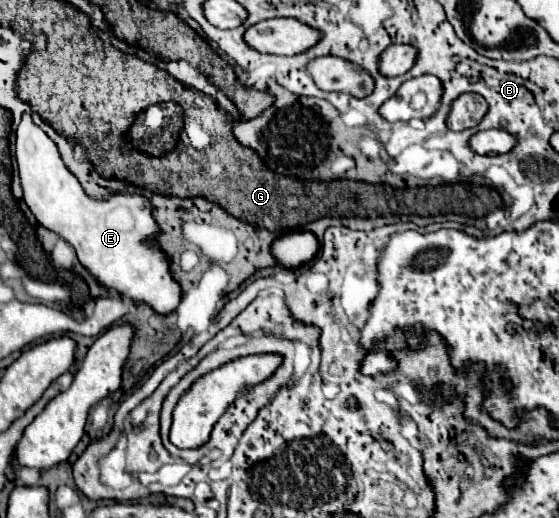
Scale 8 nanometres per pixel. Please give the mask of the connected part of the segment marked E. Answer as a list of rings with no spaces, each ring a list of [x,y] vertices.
[[[30,113],[22,115],[16,129],[16,161],[24,201],[38,223],[62,235],[76,249],[80,263],[104,287],[112,287],[138,303],[148,303],[162,315],[178,307],[180,283],[172,277],[168,253],[158,245],[162,231],[152,217],[150,199],[140,193],[112,193],[108,199],[88,197],[64,165],[56,143],[32,121]]]

